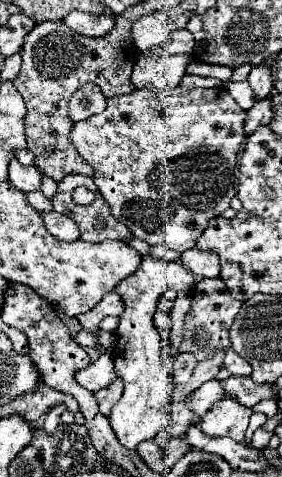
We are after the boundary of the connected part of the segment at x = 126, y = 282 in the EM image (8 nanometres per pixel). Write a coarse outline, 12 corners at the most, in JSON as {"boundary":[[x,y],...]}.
{"boundary":[[143,259],[113,351],[123,397],[117,439],[135,449],[167,423],[173,393],[153,315],[161,293],[191,291],[181,263]]}

